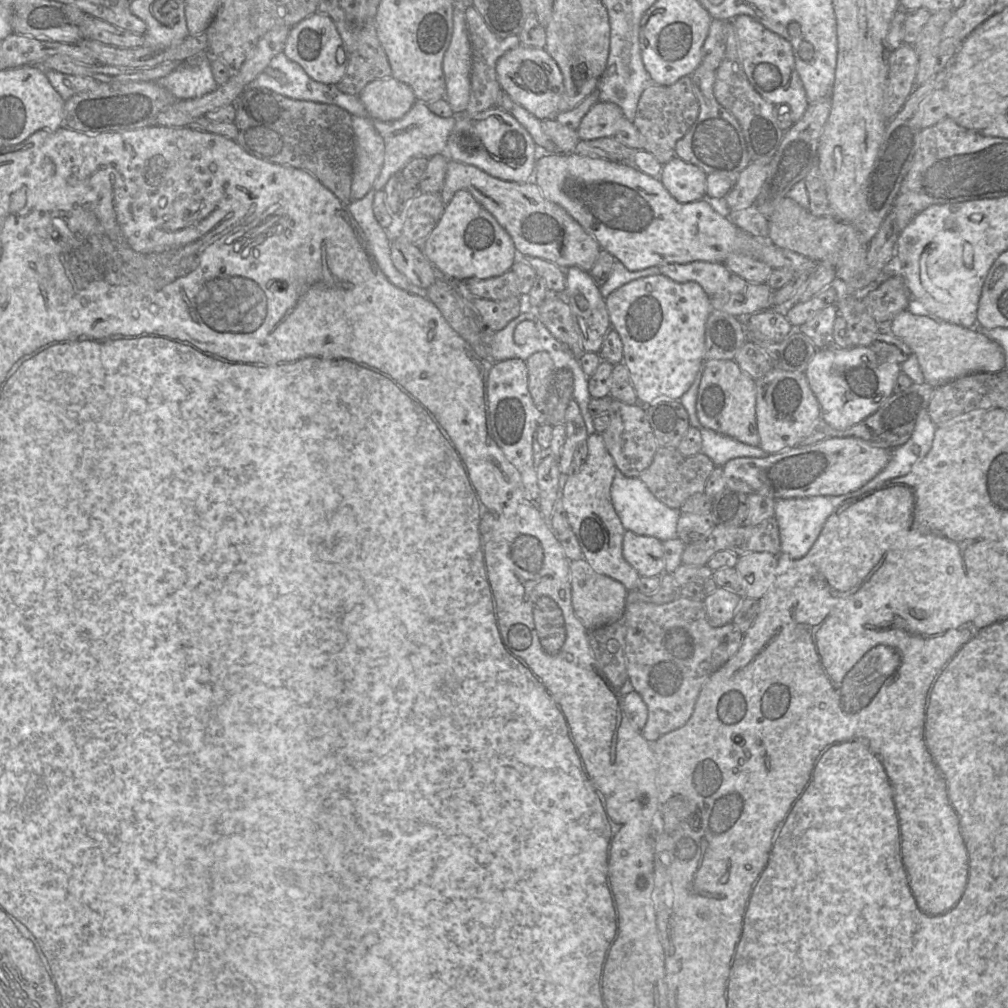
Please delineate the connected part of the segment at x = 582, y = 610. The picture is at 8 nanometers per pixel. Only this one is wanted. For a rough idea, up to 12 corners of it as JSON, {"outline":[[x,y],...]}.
{"outline":[[583,558],[570,563],[572,605],[588,630],[620,620],[628,590]]}

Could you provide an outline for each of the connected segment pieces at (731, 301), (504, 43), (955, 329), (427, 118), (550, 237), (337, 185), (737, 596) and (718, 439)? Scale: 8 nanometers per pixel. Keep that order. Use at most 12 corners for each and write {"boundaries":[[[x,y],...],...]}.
{"boundaries":[[[615,261],[599,287],[607,297],[651,275],[698,283],[713,310],[745,318],[772,307],[775,290],[723,263],[692,262],[630,271]],[[465,11],[471,45],[470,95],[464,113],[497,107],[496,64],[519,45],[499,38],[478,11]],[[903,311],[889,332],[933,387],[1006,369],[980,329]],[[416,101],[400,119],[375,121],[385,144],[375,192],[411,159],[444,152],[458,117]],[[449,161],[446,204],[468,191],[519,256],[589,272],[599,243],[533,181]],[[246,89],[234,139],[352,199],[353,116]],[[717,588],[702,600],[709,623],[731,623],[741,593]],[[701,429],[701,453],[718,467],[735,458],[770,455],[710,429]]]}

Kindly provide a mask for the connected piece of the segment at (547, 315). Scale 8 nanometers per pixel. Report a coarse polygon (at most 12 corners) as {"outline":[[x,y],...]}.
{"outline":[[551,291],[538,319],[576,356],[583,352],[570,305]]}

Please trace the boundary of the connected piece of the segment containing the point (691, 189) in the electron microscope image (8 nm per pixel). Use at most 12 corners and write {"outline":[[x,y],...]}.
{"outline":[[675,157],[658,178],[677,201],[705,198],[707,175]]}

